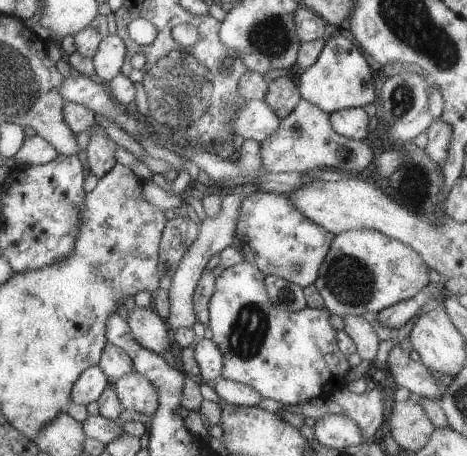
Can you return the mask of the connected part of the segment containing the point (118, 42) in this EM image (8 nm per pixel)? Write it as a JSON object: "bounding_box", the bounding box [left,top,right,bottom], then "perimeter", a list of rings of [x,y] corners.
{"bounding_box":[93,35,126,83],"perimeter":[[[118,35],[105,36],[93,58],[96,75],[106,83],[116,78],[122,72],[126,51],[126,45]]]}

